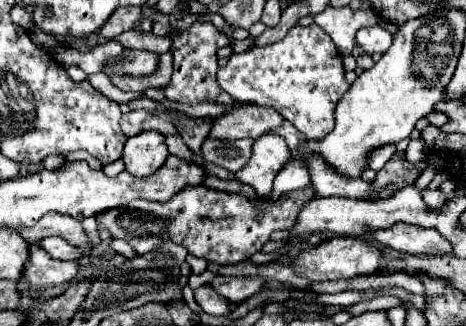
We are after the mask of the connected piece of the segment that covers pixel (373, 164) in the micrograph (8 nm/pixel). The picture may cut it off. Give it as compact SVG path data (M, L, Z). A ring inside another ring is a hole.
M395 146L389 148L377 148L377 152L373 152L373 160L369 160L369 168L371 170L381 170L385 166L385 162L395 154Z

